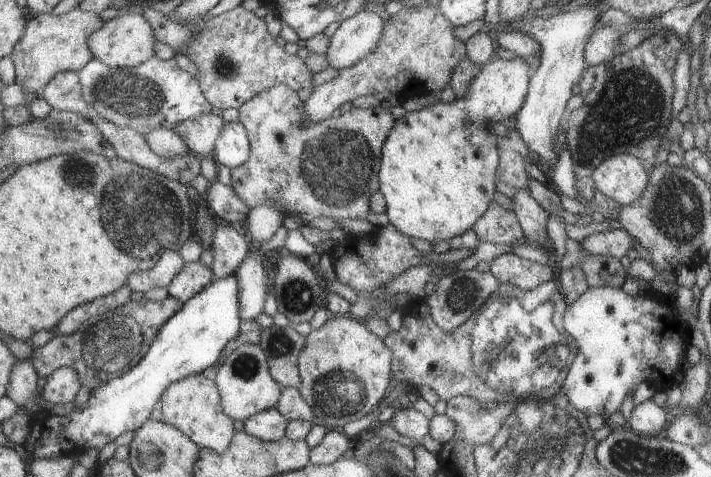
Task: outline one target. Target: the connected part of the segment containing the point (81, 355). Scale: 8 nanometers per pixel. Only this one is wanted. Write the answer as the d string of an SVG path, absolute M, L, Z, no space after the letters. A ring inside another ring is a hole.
M170 295L157 301L130 299L114 311L108 311L102 318L80 326L74 334L54 337L46 345L33 350L32 361L40 377L50 376L60 367L74 368L84 386L94 391L94 388L102 387L108 380L116 380L117 376L130 372L144 358L156 335L167 320L183 307L183 303Z

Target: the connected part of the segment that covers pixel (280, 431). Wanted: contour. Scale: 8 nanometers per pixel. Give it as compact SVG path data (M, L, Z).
M276 407L257 412L244 421L248 434L264 441L278 441L285 437L288 421Z

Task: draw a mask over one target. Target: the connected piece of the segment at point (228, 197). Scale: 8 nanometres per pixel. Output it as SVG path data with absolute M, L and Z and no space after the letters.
M218 180L209 184L203 195L203 201L208 203L216 216L226 220L226 222L233 223L247 219L249 208L244 204L244 200L238 198L232 185L224 186Z

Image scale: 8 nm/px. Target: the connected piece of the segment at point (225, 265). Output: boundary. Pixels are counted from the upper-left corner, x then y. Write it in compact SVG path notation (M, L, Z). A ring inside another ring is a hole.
M222 224L216 232L215 246L213 247L212 272L216 280L226 278L236 271L242 259L247 255L251 246L246 242L240 230L230 224Z

